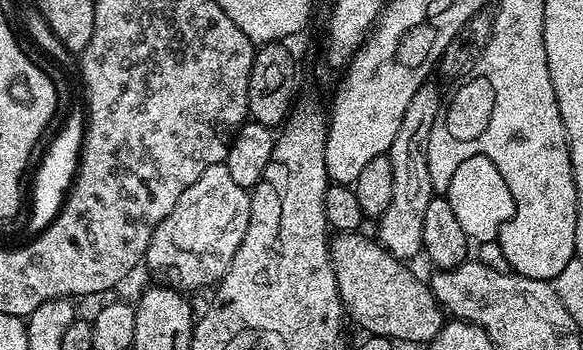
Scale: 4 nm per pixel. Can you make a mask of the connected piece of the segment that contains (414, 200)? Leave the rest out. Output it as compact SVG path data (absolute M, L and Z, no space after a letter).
M428 81L413 93L409 106L405 108L405 117L401 117L401 129L397 129L397 137L393 137L393 145L389 152L393 165L393 197L389 201L389 209L378 216L378 242L386 251L404 261L411 261L415 254L423 250L422 229L424 228L425 209L433 196L433 188L429 181L429 133L433 133L433 125L441 114L441 99L434 82Z

